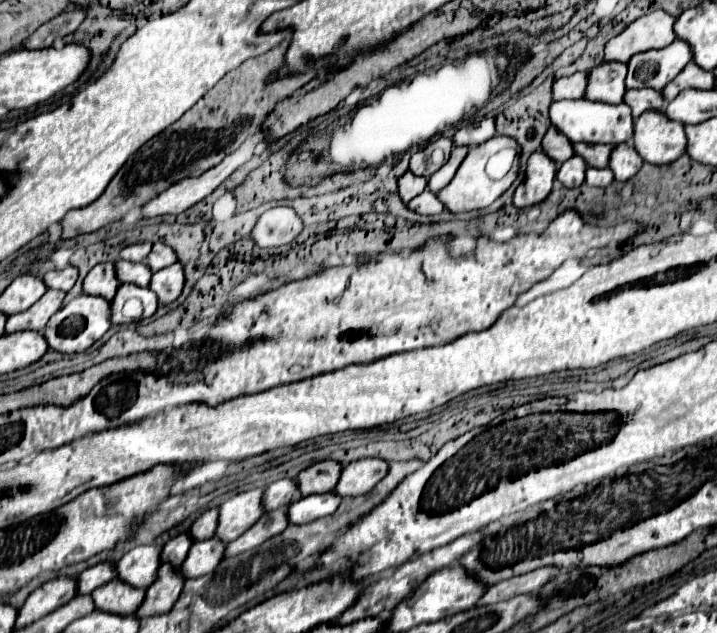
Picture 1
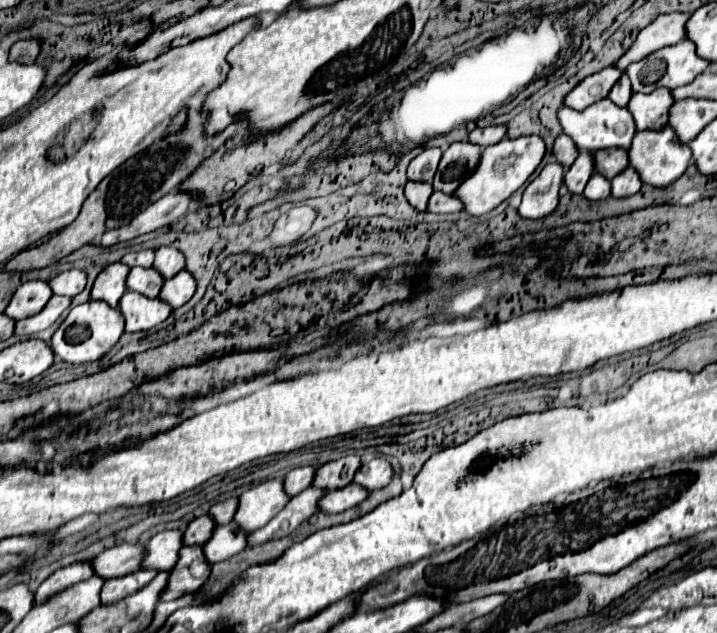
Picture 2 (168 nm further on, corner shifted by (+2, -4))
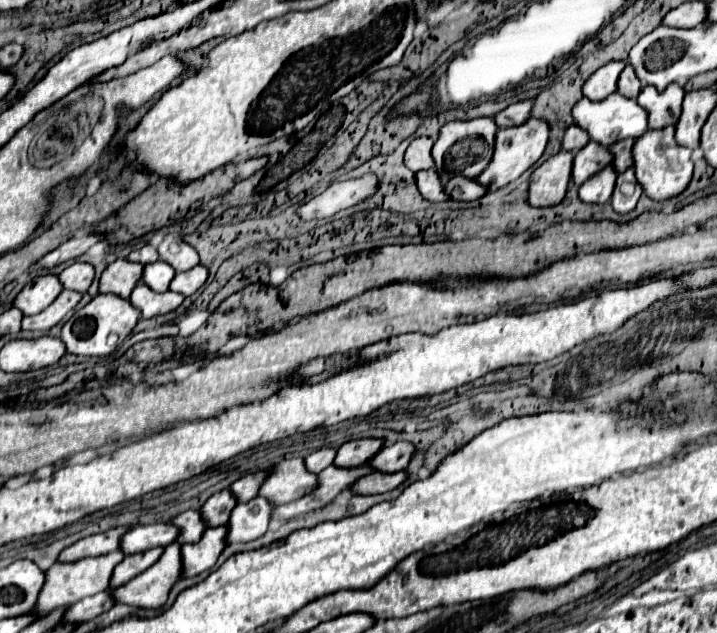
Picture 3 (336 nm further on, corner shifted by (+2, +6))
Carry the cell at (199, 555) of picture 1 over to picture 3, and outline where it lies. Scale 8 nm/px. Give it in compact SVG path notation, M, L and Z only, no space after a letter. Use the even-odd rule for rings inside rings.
M260 496L246 504L236 504L226 524L226 542L250 542L260 538L268 530L272 510L274 508Z

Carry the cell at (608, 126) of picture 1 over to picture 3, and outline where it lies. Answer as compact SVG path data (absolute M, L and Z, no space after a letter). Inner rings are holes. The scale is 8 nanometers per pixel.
M618 92L610 94L608 98L604 98L600 102L592 102L588 98L578 100L578 104L574 104L574 108L572 108L572 118L584 132L588 132L590 140L594 140L602 146L610 146L610 144L624 140L624 138L638 138L648 128L646 110L640 108L636 100L624 98Z

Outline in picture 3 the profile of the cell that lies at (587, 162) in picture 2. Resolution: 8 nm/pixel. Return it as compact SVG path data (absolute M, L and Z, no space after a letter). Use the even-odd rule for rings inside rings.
M588 142L576 156L572 166L572 182L576 186L584 184L592 174L600 172L612 162L612 154L608 148L602 148L600 144Z

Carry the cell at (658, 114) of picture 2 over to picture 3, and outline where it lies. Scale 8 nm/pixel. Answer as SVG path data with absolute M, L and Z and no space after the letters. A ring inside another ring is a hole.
M668 84L666 90L658 92L654 86L644 86L638 104L648 112L648 128L664 128L676 124L680 116L684 90L678 84Z

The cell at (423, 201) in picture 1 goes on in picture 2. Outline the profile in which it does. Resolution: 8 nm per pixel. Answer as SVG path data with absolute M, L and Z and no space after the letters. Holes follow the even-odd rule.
M434 192L430 196L430 206L428 212L436 212L436 214L450 214L450 212L460 212L464 210L464 204L460 198L450 196L450 194L442 194L442 192Z

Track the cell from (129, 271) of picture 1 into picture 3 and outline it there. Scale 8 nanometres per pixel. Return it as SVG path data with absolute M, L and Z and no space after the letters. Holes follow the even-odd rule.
M154 262L154 264L146 264L144 266L144 274L142 274L142 282L146 286L150 286L154 292L166 292L170 286L170 280L174 278L174 268L170 268L166 262Z

